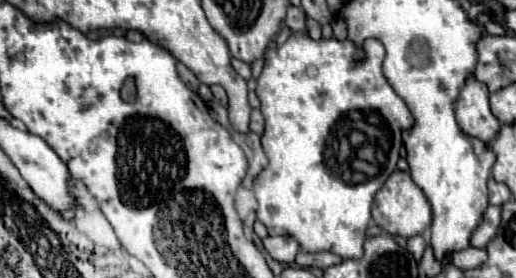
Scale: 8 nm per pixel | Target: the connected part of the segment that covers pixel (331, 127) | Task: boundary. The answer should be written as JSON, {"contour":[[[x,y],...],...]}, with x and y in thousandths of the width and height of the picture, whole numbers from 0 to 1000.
{"contour":[[[570,119],[558,133],[558,147],[543,169],[519,176],[512,212],[516,234],[508,248],[508,270],[500,277],[500,306],[496,306],[496,342],[504,349],[504,399],[512,414],[512,478],[508,478],[508,529],[519,558],[519,601],[500,629],[500,644],[492,644],[492,701],[500,716],[500,795],[512,802],[512,817],[519,824],[519,845],[562,845],[578,867],[585,903],[647,903],[651,917],[659,917],[663,932],[698,932],[702,924],[702,874],[709,860],[709,817],[717,795],[717,737],[721,716],[729,701],[729,687],[740,673],[740,658],[748,658],[748,644],[760,629],[760,615],[767,608],[771,586],[771,550],[779,529],[779,493],[775,471],[798,457],[798,414],[791,399],[791,385],[783,378],[783,356],[767,342],[767,327],[756,313],[756,299],[748,291],[748,277],[740,270],[740,219],[744,219],[744,162],[729,140],[713,140],[705,147],[705,183],[709,183],[709,212],[705,219],[690,219],[686,212],[686,162],[682,147],[651,147],[651,140],[620,140],[620,147],[605,147],[597,126],[585,119]]]}

